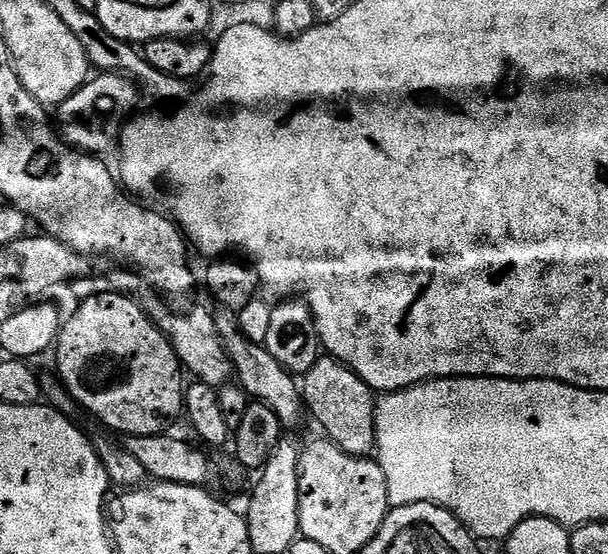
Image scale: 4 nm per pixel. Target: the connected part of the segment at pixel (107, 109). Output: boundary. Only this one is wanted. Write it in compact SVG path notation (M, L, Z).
M101 72L90 77L85 85L59 107L59 133L62 139L77 152L102 152L112 142L114 145L118 141L122 126L134 113L132 110L137 106L137 94L139 95L137 83L123 74Z

